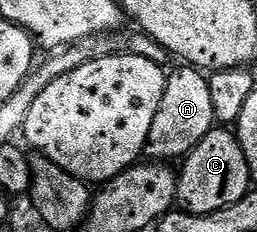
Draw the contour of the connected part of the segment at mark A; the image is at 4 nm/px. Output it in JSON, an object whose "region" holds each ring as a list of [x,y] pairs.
{"region":[[[180,67],[166,75],[163,102],[159,102],[155,122],[151,122],[151,134],[147,134],[144,155],[153,162],[180,161],[188,156],[192,148],[199,146],[199,142],[203,142],[217,124],[211,103],[209,76],[199,68]]]}

